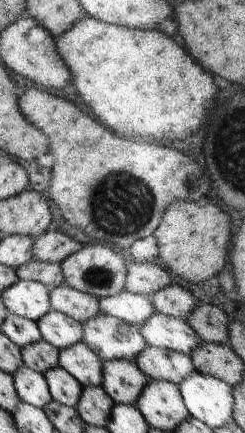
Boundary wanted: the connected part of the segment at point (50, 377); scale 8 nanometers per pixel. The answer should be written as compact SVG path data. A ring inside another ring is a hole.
M56 366L50 368L44 374L51 397L60 404L75 407L83 386L72 376L66 372L64 368Z

